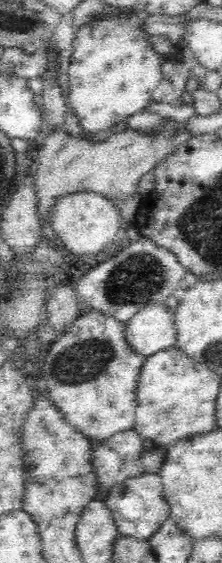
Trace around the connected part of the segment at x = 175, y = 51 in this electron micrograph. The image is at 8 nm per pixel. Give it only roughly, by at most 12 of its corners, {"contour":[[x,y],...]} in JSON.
{"contour":[[181,47],[160,54],[162,81],[152,101],[177,105],[191,69]]}

